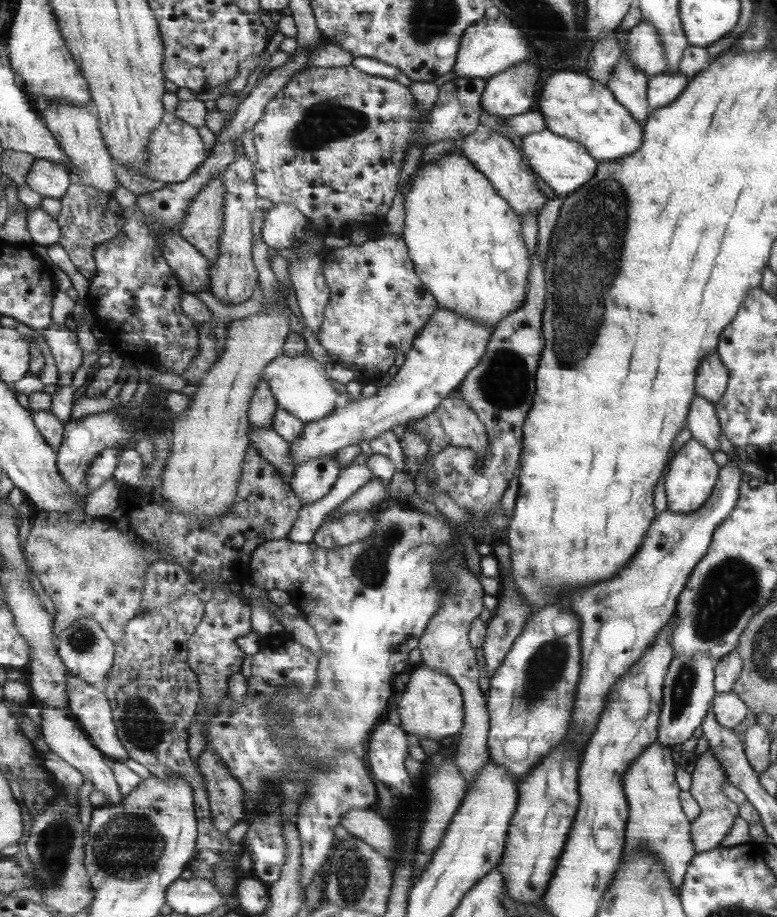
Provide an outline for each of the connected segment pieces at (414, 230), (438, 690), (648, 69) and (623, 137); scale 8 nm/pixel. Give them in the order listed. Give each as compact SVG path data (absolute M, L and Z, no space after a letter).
M452 151L441 160L429 162L406 194L406 209L404 240L416 271L436 296L440 308L468 316L494 331L503 319L525 306L532 256L524 237L523 218L463 152Z
M422 663L413 667L407 690L398 697L394 719L412 740L430 738L446 744L454 734L463 730L466 710L461 687L447 672L437 672Z
M646 20L628 27L627 55L645 76L664 74L664 56L655 29Z
M562 70L546 74L535 110L543 117L545 129L583 145L598 162L625 158L642 144L639 124L628 109L607 90L605 83L584 73Z

